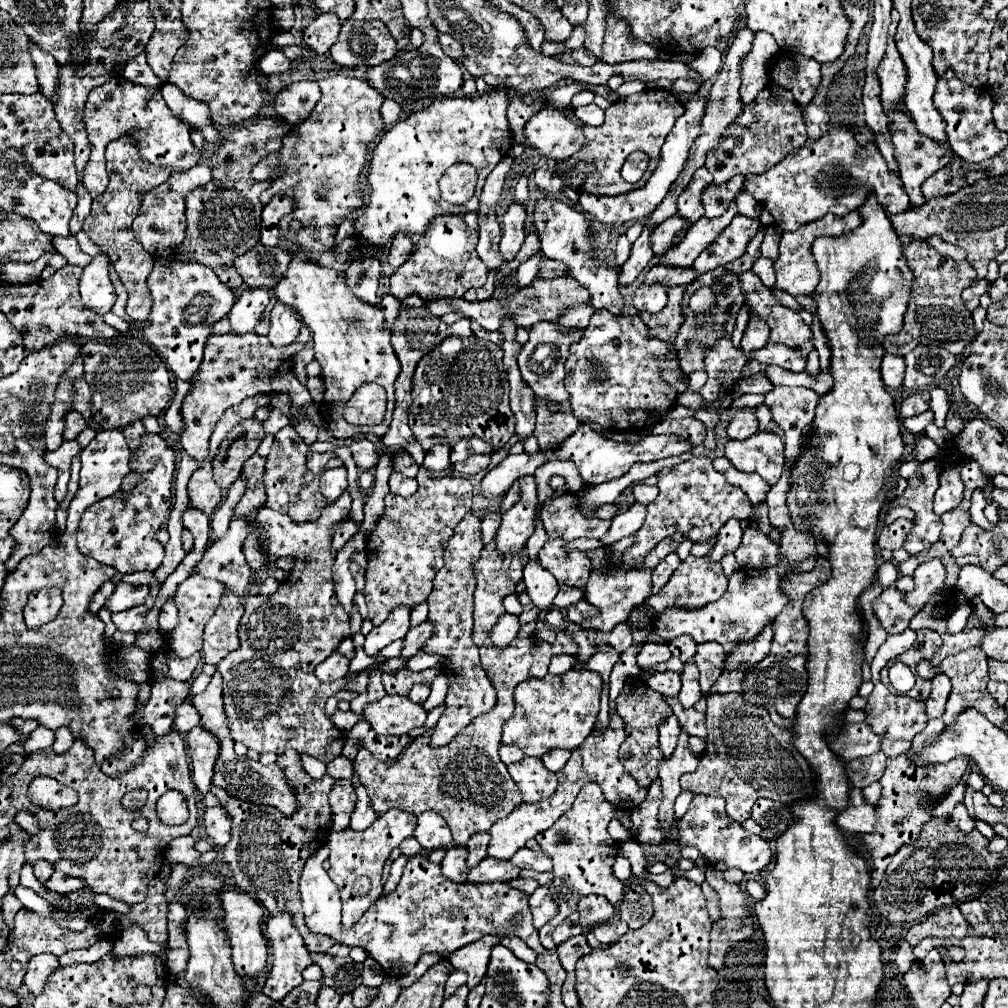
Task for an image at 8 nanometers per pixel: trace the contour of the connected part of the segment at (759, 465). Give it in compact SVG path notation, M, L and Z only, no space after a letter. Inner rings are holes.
M756 432L748 440L730 440L724 456L740 472L756 472L768 484L776 484L784 470L784 444L774 432Z

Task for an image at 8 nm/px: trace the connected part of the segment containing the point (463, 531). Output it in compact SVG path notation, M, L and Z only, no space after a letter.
M468 512L458 526L454 528L454 536L444 552L444 566L436 572L434 590L428 596L430 616L428 620L434 624L434 634L426 640L424 652L436 652L448 660L444 666L444 674L448 678L448 694L446 694L446 710L434 726L434 744L448 744L464 726L468 726L476 716L490 712L494 708L494 686L490 684L486 672L480 666L478 648L472 646L472 592L476 588L474 566L480 560L480 552L484 548L480 518Z

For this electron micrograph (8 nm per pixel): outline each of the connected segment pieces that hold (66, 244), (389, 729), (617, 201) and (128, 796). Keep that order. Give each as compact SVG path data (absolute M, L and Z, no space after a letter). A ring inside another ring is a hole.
M56 236L56 238L54 238L54 250L56 250L58 254L62 254L68 264L78 264L78 266L82 266L82 268L88 266L90 260L92 260L88 254L84 254L84 252L80 250L80 246L78 246L78 242L76 242L74 236L66 236L66 238Z
M384 696L382 700L374 702L374 704L366 704L364 708L364 720L372 726L372 730L376 734L406 734L412 728L424 726L427 713L420 704L410 702L406 696Z
M698 94L686 104L686 112L684 112L684 116L680 116L676 120L674 130L668 134L668 138L666 138L666 142L662 146L660 164L654 170L654 174L650 176L650 180L646 182L646 186L642 186L640 190L634 190L634 192L622 194L622 196L596 196L596 194L582 192L580 194L580 200L578 200L580 208L586 214L594 216L598 222L604 222L604 224L624 224L628 220L636 220L636 218L642 218L642 216L648 216L650 212L654 212L654 208L664 200L664 196L668 194L670 186L674 184L674 180L678 178L678 174L682 172L682 168L686 164L690 146L698 138L698 132L700 132L700 120L702 120L704 108L706 108L706 100L700 98Z
M135 789L127 792L122 800L122 806L124 808L128 808L128 810L136 810L136 808L142 808L144 806L144 802L147 799L147 792L144 789Z

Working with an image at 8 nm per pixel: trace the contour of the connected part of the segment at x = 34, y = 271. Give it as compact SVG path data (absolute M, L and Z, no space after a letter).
M54 250L46 252L38 260L30 263L7 262L1 265L1 278L8 284L29 284L40 278L43 269L50 260L50 256L54 254Z

